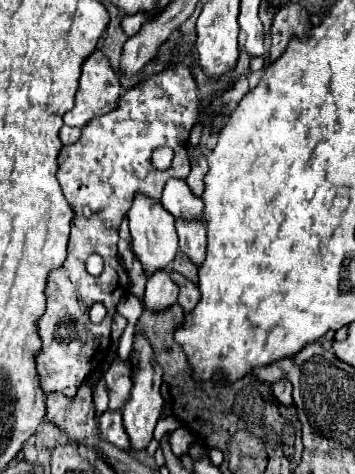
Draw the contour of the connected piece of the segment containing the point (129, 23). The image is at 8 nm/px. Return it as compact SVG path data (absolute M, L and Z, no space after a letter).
M124 16L122 18L122 30L128 34L128 36L134 36L138 30L140 30L140 26L142 26L142 22L146 22L150 16Z

